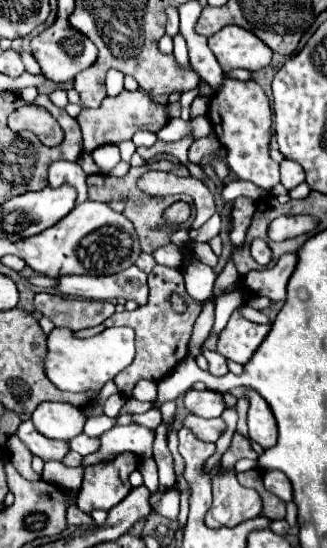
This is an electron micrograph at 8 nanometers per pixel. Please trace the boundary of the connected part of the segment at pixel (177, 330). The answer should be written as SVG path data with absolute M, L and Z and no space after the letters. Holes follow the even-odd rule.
M157 264L154 271L148 275L148 287L150 287L150 295L148 295L146 305L142 305L142 307L138 307L134 311L114 313L104 323L74 333L74 337L84 339L84 337L92 337L92 335L97 335L104 329L114 326L132 327L136 331L136 357L124 371L118 373L118 377L114 377L114 383L116 383L118 391L122 395L126 395L126 397L130 395L130 391L134 389L134 385L140 379L158 381L166 373L170 373L188 355L188 341L190 341L190 335L192 335L192 327L194 327L194 321L196 321L200 309L202 309L202 303L196 303L186 295L182 271L178 271L178 269L166 269L166 267L160 267ZM172 293L178 293L188 303L188 309L184 313L176 313L172 309L172 303L170 303Z

